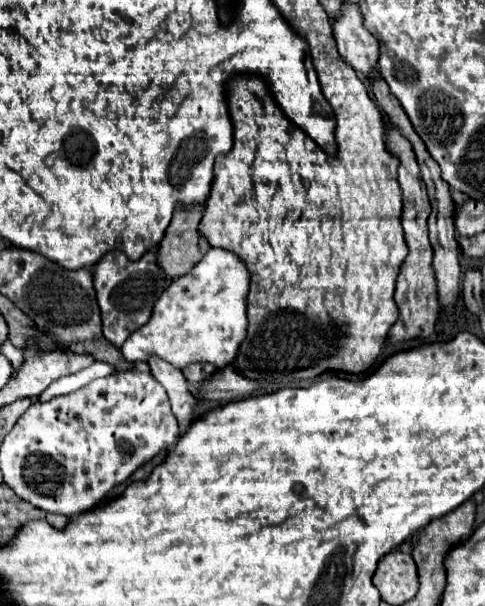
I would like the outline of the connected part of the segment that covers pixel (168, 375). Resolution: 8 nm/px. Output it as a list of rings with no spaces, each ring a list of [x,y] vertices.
[[[150,357],[148,365],[152,369],[152,375],[168,391],[172,411],[180,423],[180,435],[184,435],[188,431],[188,425],[192,425],[192,411],[194,411],[194,405],[198,403],[198,399],[188,389],[188,381],[180,369],[172,367],[170,363],[164,363],[158,357]]]

